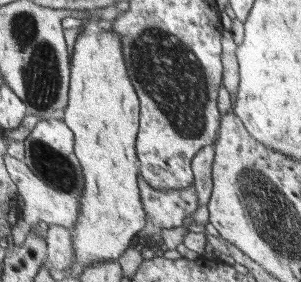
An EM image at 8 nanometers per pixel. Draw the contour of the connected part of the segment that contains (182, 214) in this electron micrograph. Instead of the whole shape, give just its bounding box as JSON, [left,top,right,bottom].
[139,176,200,229]

